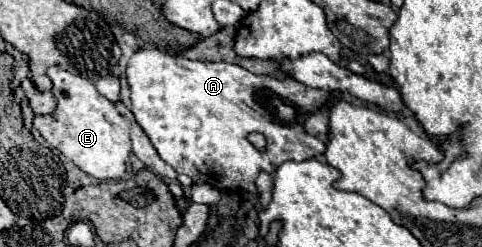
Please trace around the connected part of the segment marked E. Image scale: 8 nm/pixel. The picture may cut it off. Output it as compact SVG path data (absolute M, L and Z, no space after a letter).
M50 67L48 77L52 81L52 95L56 97L56 111L52 115L36 115L32 119L34 129L90 177L98 181L120 179L130 155L130 123L88 79L60 67Z

